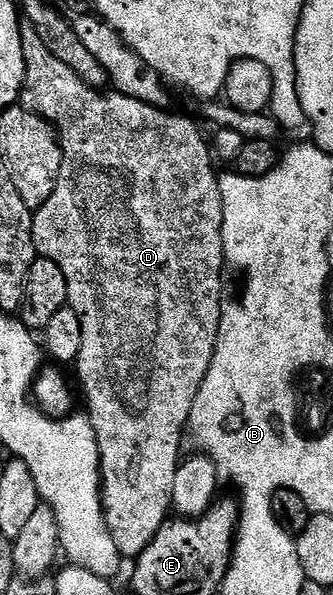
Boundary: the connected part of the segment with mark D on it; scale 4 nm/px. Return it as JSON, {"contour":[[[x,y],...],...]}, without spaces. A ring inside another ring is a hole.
{"contour":[[[23,23],[22,54],[26,64],[23,78],[23,89],[20,92],[19,105],[37,113],[52,124],[60,137],[62,154],[62,170],[58,174],[58,182],[54,186],[54,194],[48,201],[35,209],[33,215],[33,240],[37,253],[43,259],[54,262],[62,274],[66,274],[68,287],[67,307],[72,308],[82,326],[82,346],[74,369],[80,375],[80,388],[84,391],[84,400],[88,403],[86,415],[94,426],[94,434],[98,438],[98,454],[100,455],[100,501],[104,503],[106,526],[114,538],[114,546],[118,546],[121,557],[135,558],[154,542],[154,534],[158,534],[161,526],[170,518],[173,511],[174,474],[178,474],[182,463],[180,443],[186,440],[185,432],[190,418],[190,410],[194,410],[194,398],[198,398],[198,390],[202,390],[202,382],[206,378],[206,370],[210,370],[210,362],[214,358],[214,346],[220,337],[220,317],[222,303],[220,295],[224,292],[224,276],[226,261],[224,243],[222,242],[222,194],[220,193],[220,176],[216,172],[217,165],[208,141],[202,136],[199,128],[188,118],[170,114],[171,111],[143,104],[138,99],[130,98],[117,92],[103,92],[82,82],[74,70],[51,54],[32,24]]]}

